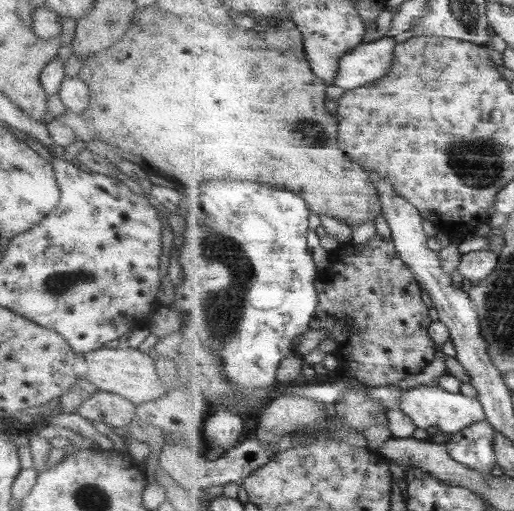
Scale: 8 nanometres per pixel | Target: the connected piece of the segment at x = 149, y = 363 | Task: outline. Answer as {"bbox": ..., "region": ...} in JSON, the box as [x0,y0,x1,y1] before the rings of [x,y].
{"bbox":[81,345,169,405],"region":[[[121,345],[115,350],[103,347],[81,355],[88,366],[84,377],[91,384],[94,384],[99,391],[118,394],[128,398],[136,405],[141,404],[141,402],[155,400],[169,392],[160,381],[156,371],[155,360],[152,360],[148,353],[143,353],[139,349]]]}

